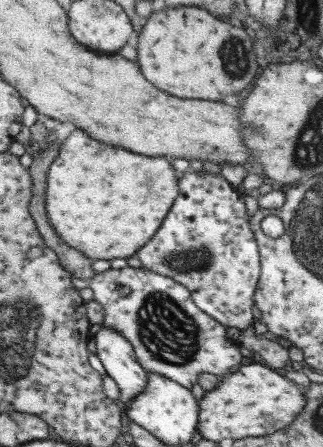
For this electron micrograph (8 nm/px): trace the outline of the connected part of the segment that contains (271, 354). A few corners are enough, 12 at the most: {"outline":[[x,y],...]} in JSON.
{"outline":[[252,327],[241,331],[236,342],[259,354],[268,368],[282,368],[289,360],[286,348],[257,338]]}

